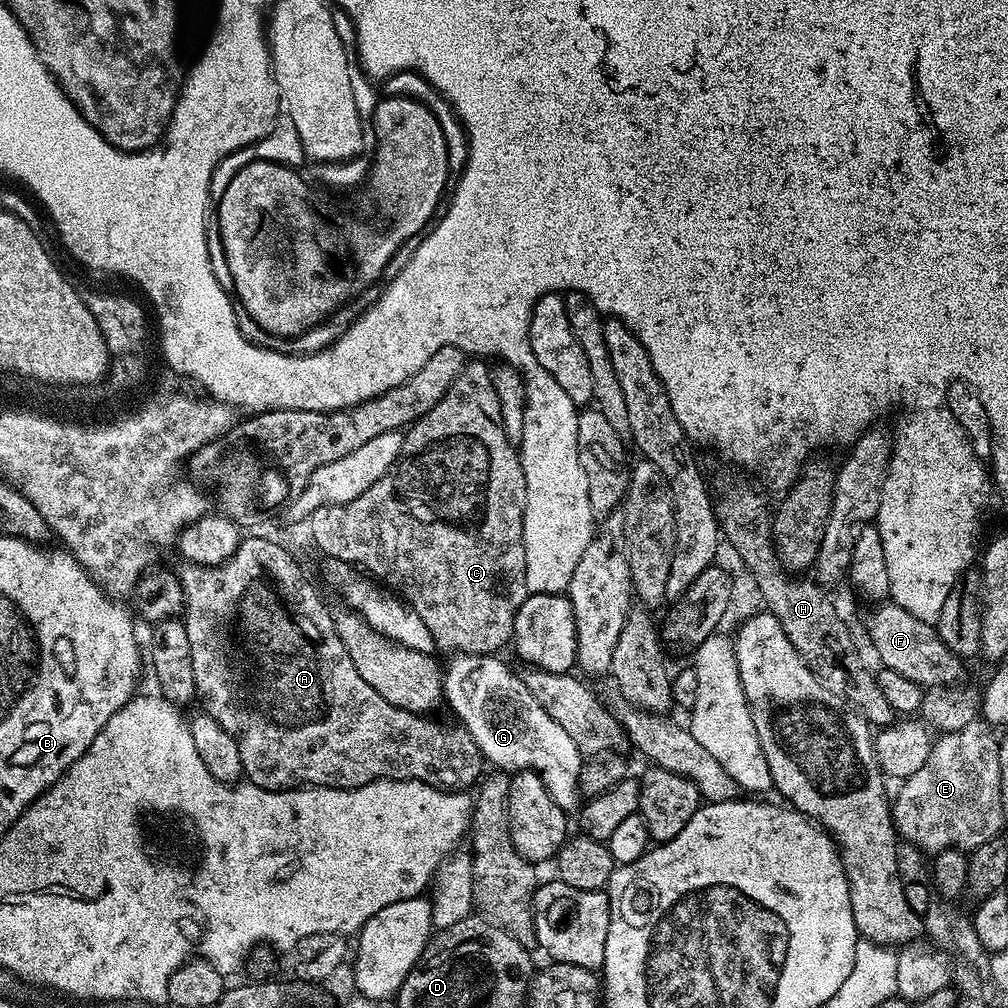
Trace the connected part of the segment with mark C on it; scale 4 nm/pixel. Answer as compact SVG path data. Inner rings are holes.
M472 358L465 363L462 374L458 374L458 378L454 378L450 390L446 390L446 394L440 399L438 406L434 406L434 410L422 414L422 418L415 420L404 432L402 450L398 454L394 466L390 466L390 470L386 470L386 474L382 474L382 478L378 478L378 482L374 482L374 486L370 486L370 490L365 490L362 494L358 494L358 498L345 504L322 506L318 510L314 510L314 514L306 521L306 527L312 531L313 542L325 552L325 557L328 560L346 562L363 570L369 577L383 582L389 589L397 588L397 590L392 590L403 597L408 607L415 610L418 618L422 618L422 622L426 622L426 630L430 630L433 645L437 649L445 648L448 654L469 652L475 656L486 656L499 653L501 651L499 648L509 647L518 606L522 606L522 602L530 594L526 586L526 560L496 560L496 514L500 508L500 476L514 476L514 454L517 449L508 441L504 433L504 425L498 406L498 394L494 394L494 386L492 385L492 373L489 365L484 364L487 363L480 358Z

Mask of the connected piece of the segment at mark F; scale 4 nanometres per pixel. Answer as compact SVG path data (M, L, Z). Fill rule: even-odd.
M880 602L868 616L868 636L872 639L872 648L883 667L898 670L902 678L910 678L921 688L934 686L956 686L961 683L965 661L942 642L935 627L922 618L914 618L910 610L894 602Z

